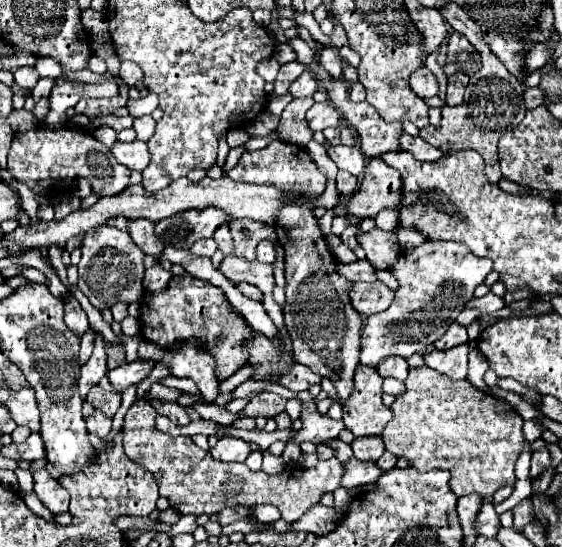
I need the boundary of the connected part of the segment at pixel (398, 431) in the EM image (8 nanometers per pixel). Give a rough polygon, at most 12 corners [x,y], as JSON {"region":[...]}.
{"region":[[410,368],[386,450],[448,470],[456,496],[514,486],[508,402]]}

